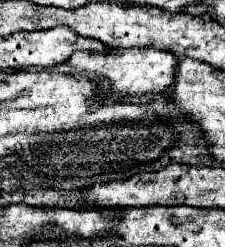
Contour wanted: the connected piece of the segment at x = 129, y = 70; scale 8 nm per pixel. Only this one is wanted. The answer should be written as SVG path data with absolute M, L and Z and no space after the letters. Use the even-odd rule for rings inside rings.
M145 46L145 48L111 48L107 52L75 52L69 58L69 64L87 76L97 76L105 84L111 84L115 90L113 96L123 98L125 94L165 92L175 82L179 58L169 50Z

